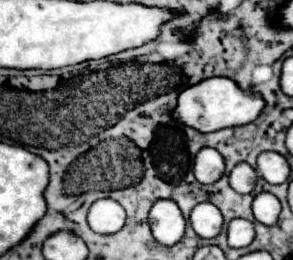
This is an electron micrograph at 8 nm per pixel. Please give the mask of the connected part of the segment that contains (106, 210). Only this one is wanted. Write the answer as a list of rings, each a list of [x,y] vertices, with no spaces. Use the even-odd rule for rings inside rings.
[[[105,198],[97,200],[89,210],[89,226],[97,234],[115,234],[125,224],[125,210],[119,202]]]

